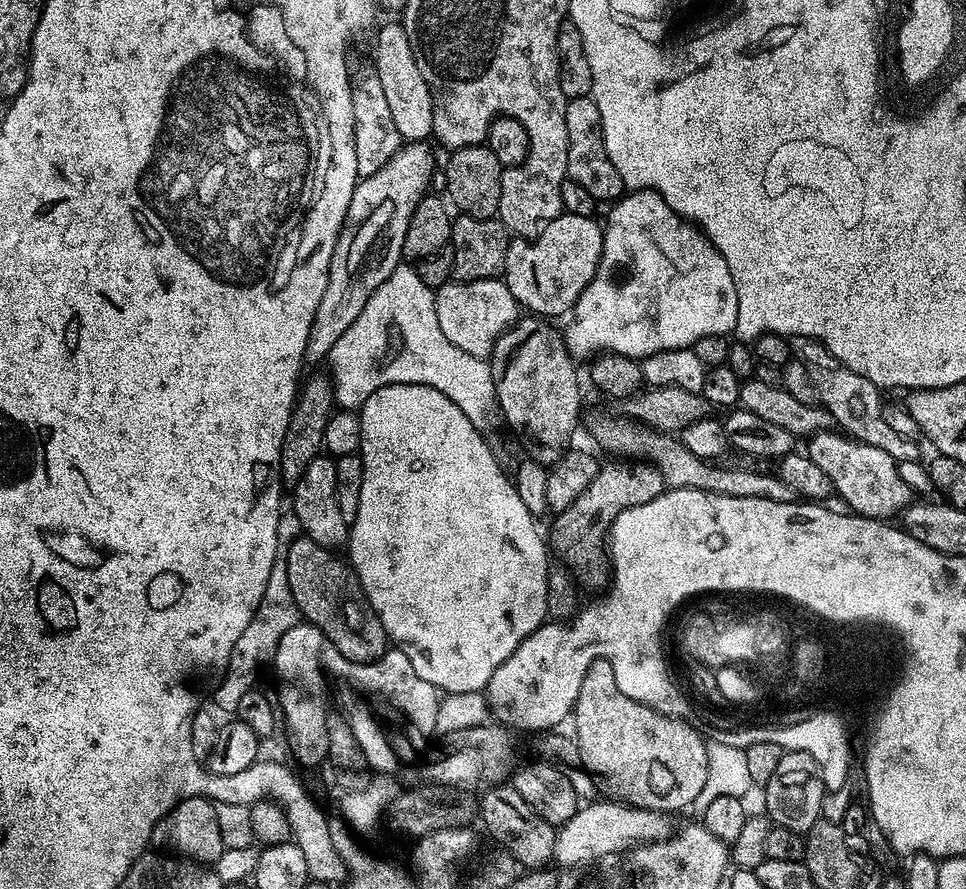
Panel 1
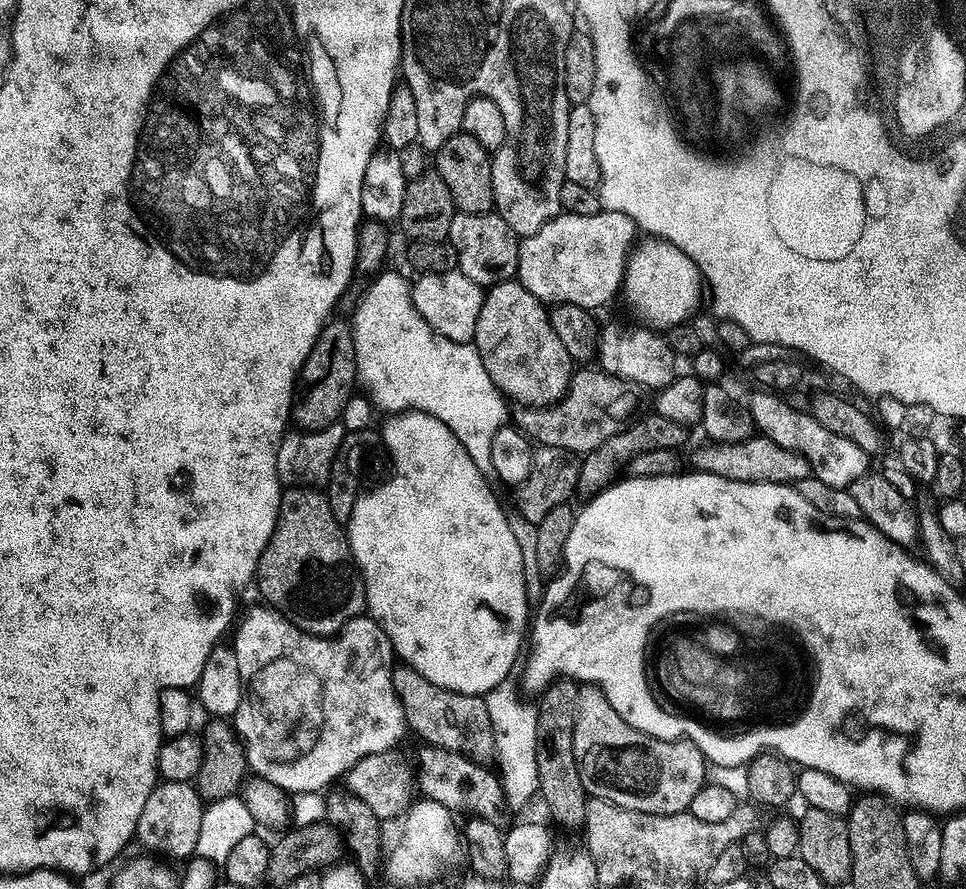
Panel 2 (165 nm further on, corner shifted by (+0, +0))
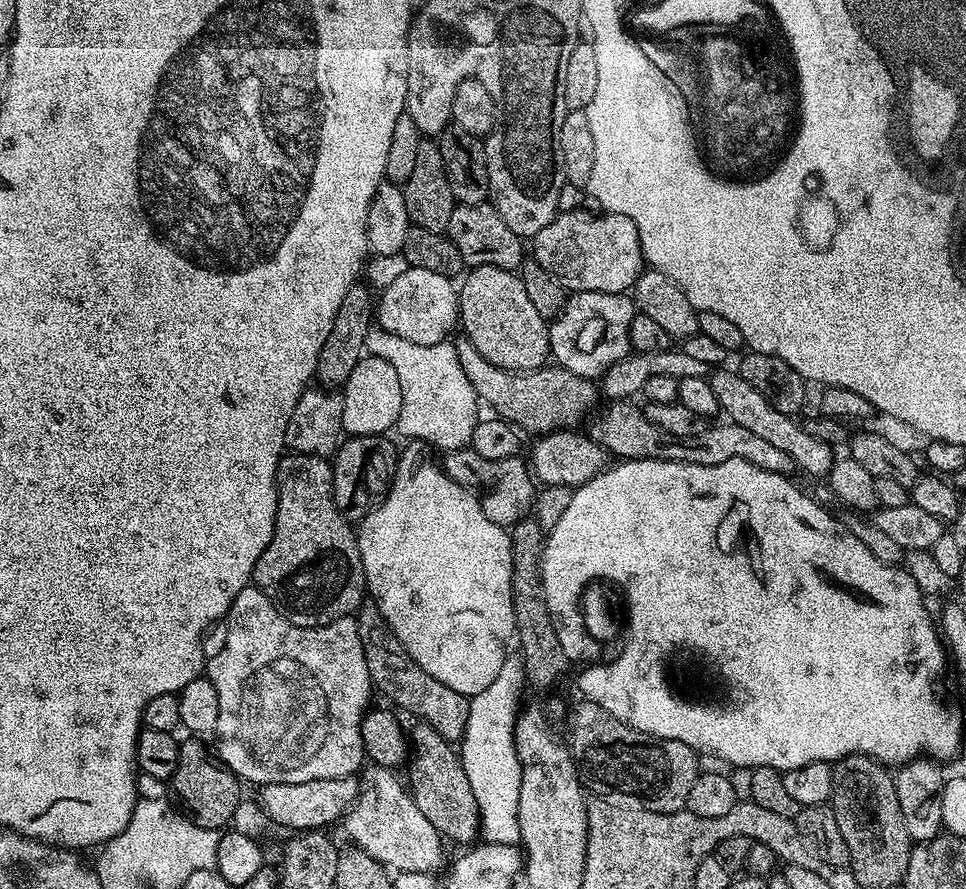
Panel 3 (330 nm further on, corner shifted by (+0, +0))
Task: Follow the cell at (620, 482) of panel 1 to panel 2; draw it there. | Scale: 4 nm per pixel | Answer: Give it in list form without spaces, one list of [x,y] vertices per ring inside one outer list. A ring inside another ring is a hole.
[[[655,414],[642,416],[618,434],[614,434],[614,438],[606,438],[606,442],[602,442],[602,446],[598,446],[580,460],[580,473],[576,483],[576,492],[579,495],[582,494],[584,498],[591,498],[596,493],[604,491],[605,488],[616,483],[621,475],[620,467],[628,466],[640,454],[646,454],[648,450],[683,449],[682,446],[687,442],[689,432],[685,425],[670,422],[670,418],[662,418]]]

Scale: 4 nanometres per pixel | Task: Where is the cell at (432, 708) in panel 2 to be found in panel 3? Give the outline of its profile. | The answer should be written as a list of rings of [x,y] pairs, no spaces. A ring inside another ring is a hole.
[[[374,602],[361,604],[355,621],[358,634],[362,638],[362,650],[366,654],[366,666],[370,670],[373,689],[379,695],[381,692],[386,699],[393,700],[401,713],[409,712],[410,715],[416,716],[412,718],[417,721],[434,726],[434,730],[438,730],[442,738],[450,742],[463,740],[469,697],[458,694],[458,690],[450,690],[450,686],[426,674],[426,670],[422,670],[422,666],[418,666],[414,658],[410,658],[402,642],[398,642],[398,638],[388,631],[388,624]]]

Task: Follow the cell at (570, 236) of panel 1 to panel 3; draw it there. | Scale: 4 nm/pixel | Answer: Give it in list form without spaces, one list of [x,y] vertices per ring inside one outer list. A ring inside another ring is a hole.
[[[561,211],[535,236],[530,244],[530,252],[534,259],[542,265],[569,293],[573,292],[615,292],[627,293],[640,277],[645,267],[642,246],[638,238],[638,230],[630,218],[622,214],[599,214],[591,216],[588,212]]]

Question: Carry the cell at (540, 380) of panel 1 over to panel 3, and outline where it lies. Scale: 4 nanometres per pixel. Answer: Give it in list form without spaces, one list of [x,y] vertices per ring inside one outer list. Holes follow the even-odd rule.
[[[478,266],[459,281],[458,291],[459,327],[464,327],[463,335],[472,343],[474,350],[486,358],[486,362],[508,372],[533,372],[535,368],[543,368],[549,363],[549,321],[544,320],[533,307],[516,272],[507,272],[498,266]]]

